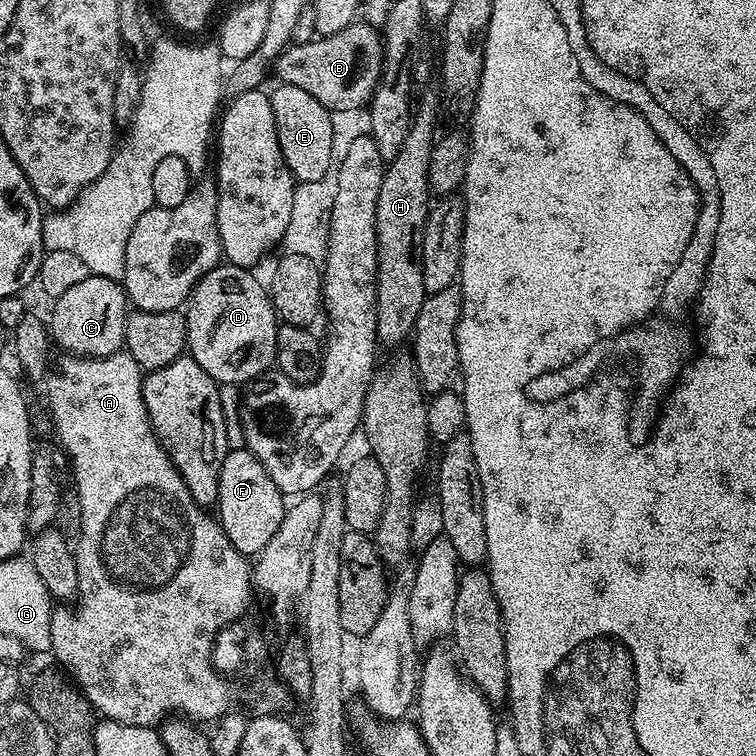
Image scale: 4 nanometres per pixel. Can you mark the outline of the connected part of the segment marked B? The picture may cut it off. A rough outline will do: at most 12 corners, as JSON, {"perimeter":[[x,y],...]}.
{"perimeter":[[357,22],[285,48],[275,79],[333,114],[372,99],[379,31]]}

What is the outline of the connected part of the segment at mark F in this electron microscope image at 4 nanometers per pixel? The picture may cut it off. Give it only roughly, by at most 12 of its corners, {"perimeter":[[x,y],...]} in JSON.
{"perimeter":[[247,447],[218,478],[226,538],[255,558],[278,534],[286,497]]}

